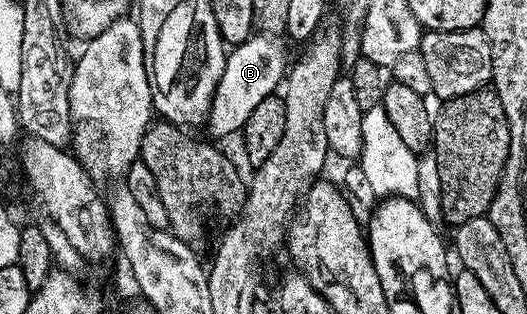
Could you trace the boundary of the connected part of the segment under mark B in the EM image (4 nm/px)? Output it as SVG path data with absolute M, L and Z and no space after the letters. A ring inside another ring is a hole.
M263 32L253 33L240 45L233 45L224 60L224 71L220 77L218 88L212 97L212 106L208 110L206 130L218 137L227 134L239 135L244 129L246 120L250 120L250 112L262 104L262 100L273 97L286 77L290 66L290 57L284 51L281 39Z

